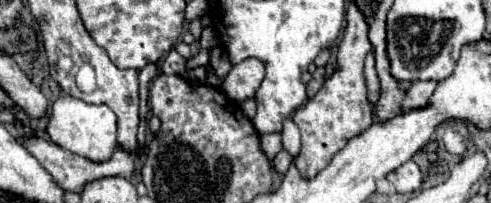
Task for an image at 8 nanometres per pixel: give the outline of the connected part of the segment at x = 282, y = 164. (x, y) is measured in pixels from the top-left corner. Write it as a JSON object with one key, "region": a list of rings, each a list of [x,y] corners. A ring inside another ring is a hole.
{"region":[[[281,150],[281,152],[273,158],[273,166],[275,166],[277,172],[285,172],[285,170],[289,168],[289,164],[291,164],[291,154],[289,154],[287,150]]]}

